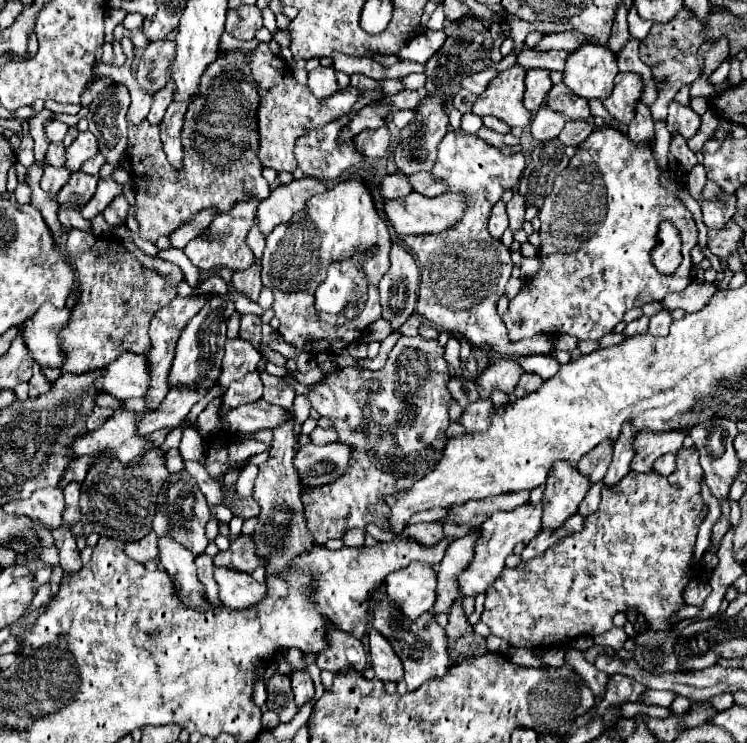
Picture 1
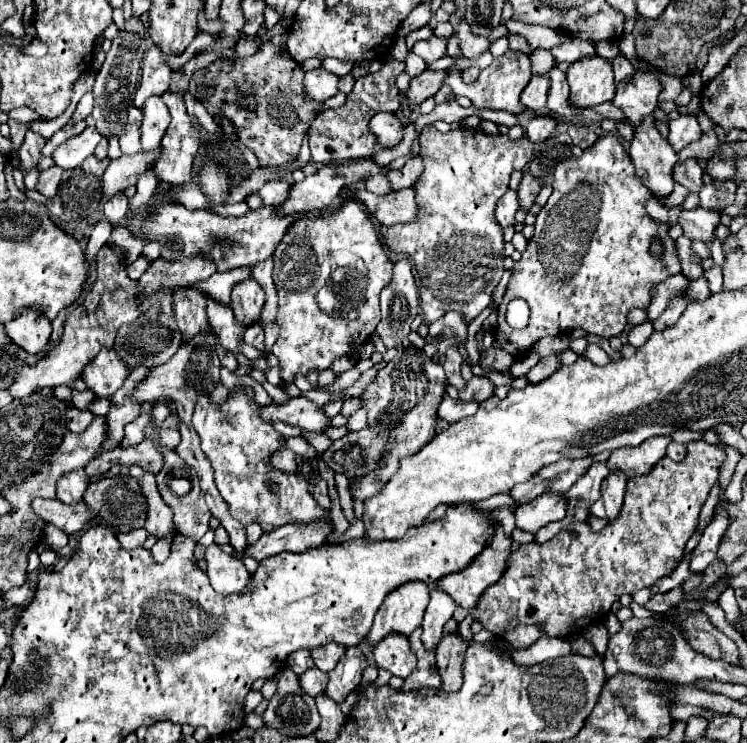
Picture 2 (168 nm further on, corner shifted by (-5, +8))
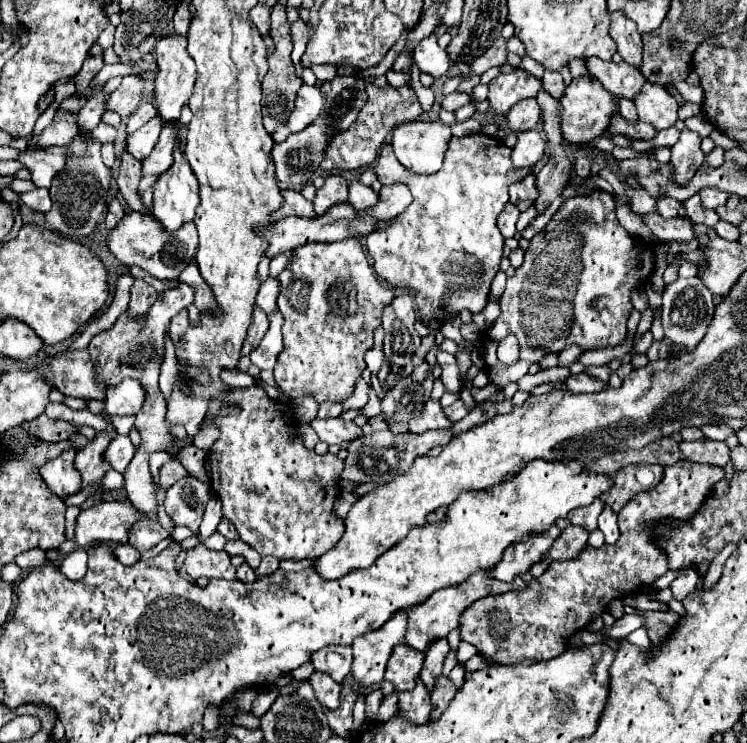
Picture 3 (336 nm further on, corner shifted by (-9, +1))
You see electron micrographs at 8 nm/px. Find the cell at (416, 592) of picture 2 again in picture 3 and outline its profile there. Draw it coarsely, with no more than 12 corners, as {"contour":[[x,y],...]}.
{"contour":[[406,611],[356,637],[352,683],[380,683],[394,645],[404,643]]}

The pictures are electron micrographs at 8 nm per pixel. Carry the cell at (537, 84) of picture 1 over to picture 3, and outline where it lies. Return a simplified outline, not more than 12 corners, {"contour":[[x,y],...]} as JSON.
{"contour":[[536,99],[516,103],[506,125],[516,133],[534,129],[540,121]]}

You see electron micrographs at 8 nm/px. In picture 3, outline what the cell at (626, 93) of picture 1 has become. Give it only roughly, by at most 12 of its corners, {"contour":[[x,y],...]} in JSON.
{"contour":[[656,83],[634,99],[640,121],[658,131],[678,119],[678,101]]}

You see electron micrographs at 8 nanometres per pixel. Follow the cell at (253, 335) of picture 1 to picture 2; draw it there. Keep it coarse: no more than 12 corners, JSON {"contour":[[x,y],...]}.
{"contour":[[256,322],[244,330],[244,342],[264,350],[264,328]]}

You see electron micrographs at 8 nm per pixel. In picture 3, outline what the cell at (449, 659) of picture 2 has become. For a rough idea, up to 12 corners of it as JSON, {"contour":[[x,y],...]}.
{"contour":[[438,677],[432,691],[430,721],[440,719],[456,689],[448,677]]}

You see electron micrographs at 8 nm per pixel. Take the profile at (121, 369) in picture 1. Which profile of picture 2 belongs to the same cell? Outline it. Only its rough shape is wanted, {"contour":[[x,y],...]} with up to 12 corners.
{"contour":[[102,348],[84,368],[86,386],[98,396],[122,388],[130,368]]}

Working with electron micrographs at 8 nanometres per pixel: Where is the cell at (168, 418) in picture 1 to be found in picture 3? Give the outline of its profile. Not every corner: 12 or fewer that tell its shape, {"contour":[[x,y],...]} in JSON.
{"contour":[[116,435],[104,451],[104,461],[124,473],[136,447],[128,435]]}

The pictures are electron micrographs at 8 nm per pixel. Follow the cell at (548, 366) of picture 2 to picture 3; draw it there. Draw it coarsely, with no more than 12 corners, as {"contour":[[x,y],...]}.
{"contour":[[586,373],[570,375],[566,387],[572,393],[596,393],[606,383]]}

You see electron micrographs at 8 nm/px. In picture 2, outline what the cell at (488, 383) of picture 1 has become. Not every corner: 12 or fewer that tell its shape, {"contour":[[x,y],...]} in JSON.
{"contour":[[474,376],[460,392],[462,400],[492,396],[494,384],[488,376]]}

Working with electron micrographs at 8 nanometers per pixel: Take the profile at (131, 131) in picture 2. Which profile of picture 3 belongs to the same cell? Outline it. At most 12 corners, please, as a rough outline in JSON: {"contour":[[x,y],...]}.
{"contour":[[122,151],[118,191],[130,211],[148,215],[138,191],[140,167]]}

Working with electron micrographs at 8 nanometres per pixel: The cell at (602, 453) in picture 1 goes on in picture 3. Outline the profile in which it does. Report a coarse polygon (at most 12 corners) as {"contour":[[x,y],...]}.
{"contour":[[600,499],[592,505],[572,509],[568,519],[590,533],[598,529],[604,509]]}

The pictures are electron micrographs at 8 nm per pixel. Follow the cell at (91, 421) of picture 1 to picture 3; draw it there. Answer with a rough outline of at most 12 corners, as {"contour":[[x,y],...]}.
{"contour":[[40,415],[24,425],[34,437],[58,443],[76,433],[66,421]]}

